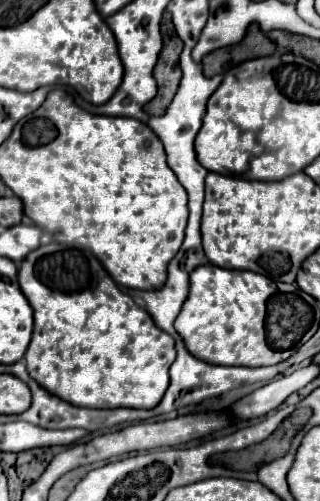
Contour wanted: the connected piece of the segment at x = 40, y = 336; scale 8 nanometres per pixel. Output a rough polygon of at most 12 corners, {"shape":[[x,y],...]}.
{"shape":[[89,251],[19,265],[27,371],[77,407],[153,409],[173,337]]}

